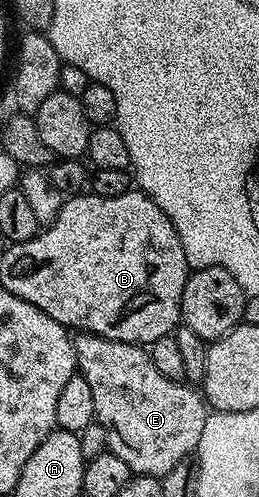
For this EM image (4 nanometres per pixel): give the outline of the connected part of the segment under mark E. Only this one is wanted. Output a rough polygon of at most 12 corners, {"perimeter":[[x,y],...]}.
{"perimeter":[[74,344],[108,449],[163,479],[209,415],[147,348]]}

